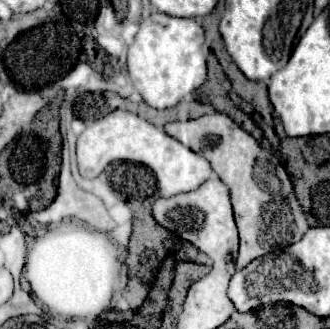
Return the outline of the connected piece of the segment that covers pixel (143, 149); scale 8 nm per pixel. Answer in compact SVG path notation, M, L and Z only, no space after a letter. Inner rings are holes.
M115 109L105 117L95 119L77 139L77 163L83 177L97 177L113 161L133 161L153 169L163 197L193 191L213 175L207 159L195 155L195 151L183 147L177 139L171 139L161 127L155 127L139 115L123 109Z

